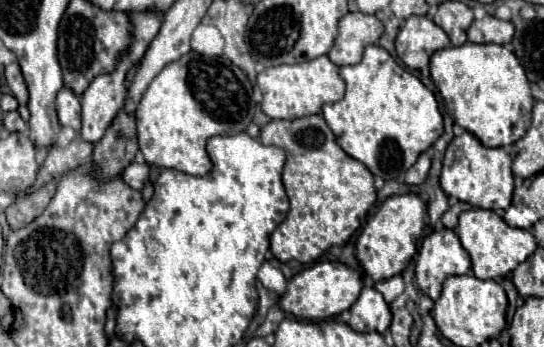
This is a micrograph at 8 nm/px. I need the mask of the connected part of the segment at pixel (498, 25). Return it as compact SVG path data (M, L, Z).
M485 16L469 26L467 38L469 42L477 42L477 44L485 44L485 42L507 44L513 38L513 30L515 30L513 22L499 20L495 16Z

